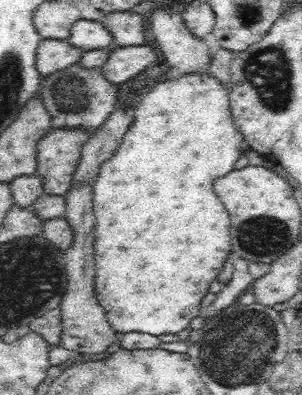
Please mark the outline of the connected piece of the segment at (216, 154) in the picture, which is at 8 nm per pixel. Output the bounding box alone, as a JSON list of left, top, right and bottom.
[93,73,244,335]

